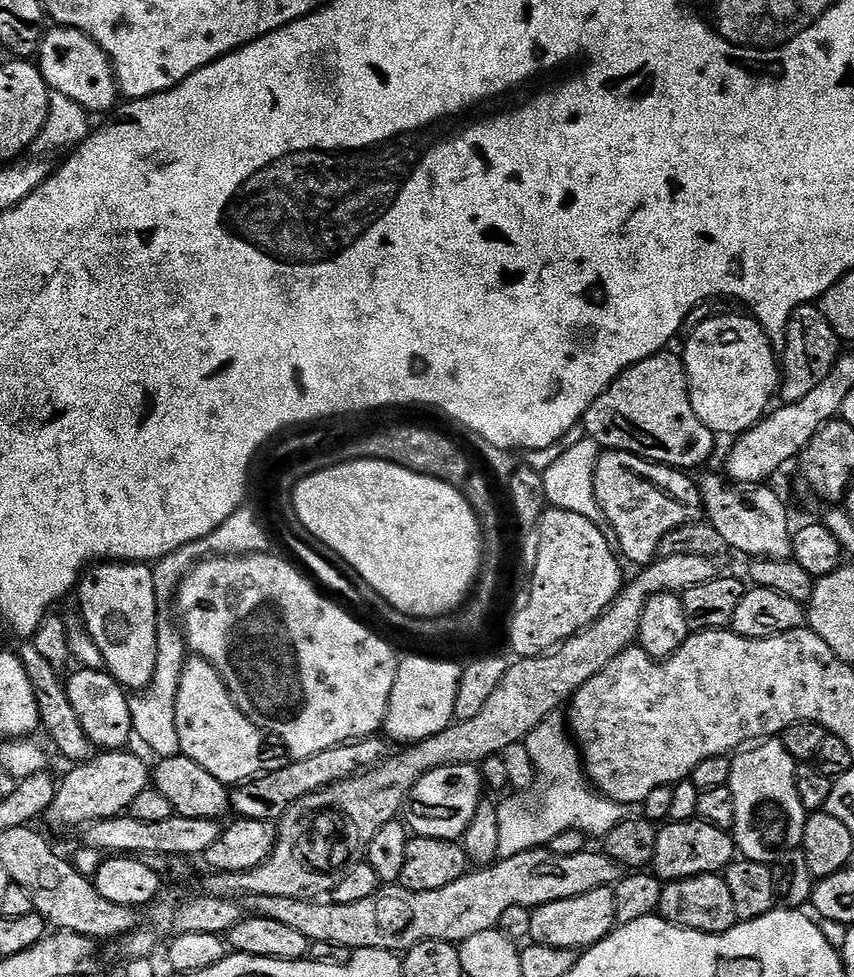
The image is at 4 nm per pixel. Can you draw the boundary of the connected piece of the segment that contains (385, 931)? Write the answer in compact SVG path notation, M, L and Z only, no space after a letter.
M547 847L532 848L529 852L497 859L496 863L488 865L487 868L470 870L465 876L458 878L458 882L450 882L450 886L442 886L442 890L415 892L403 886L382 886L377 892L370 894L370 898L345 904L277 896L246 896L243 897L242 904L253 916L274 918L274 922L283 922L293 930L298 930L298 934L302 934L313 945L329 943L330 946L348 947L353 950L377 948L393 954L403 954L415 944L421 944L427 940L445 940L447 944L459 945L461 940L474 938L474 934L482 934L482 930L497 927L503 912L510 910L510 906L540 908L543 904L566 898L578 898L578 894L586 894L590 890L599 888L612 888L619 884L622 879L621 866L603 851L592 851L559 856L549 852Z

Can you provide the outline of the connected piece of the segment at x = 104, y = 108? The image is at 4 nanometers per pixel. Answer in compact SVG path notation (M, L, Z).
M56 26L53 29L53 32L52 29L45 31L38 53L38 67L49 89L58 94L66 94L66 98L78 102L78 106L90 114L111 113L118 104L118 85L116 71L112 68L108 55L85 32L80 32L77 28Z

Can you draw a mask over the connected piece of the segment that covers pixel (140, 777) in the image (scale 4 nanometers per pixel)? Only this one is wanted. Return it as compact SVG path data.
M104 750L92 759L77 763L57 787L46 820L60 828L83 829L97 820L109 820L127 813L130 802L150 787L150 764L132 750Z

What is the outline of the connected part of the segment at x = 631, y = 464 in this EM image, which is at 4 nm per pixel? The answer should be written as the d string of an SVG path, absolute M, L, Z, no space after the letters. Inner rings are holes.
M601 451L594 470L594 494L602 514L614 526L614 534L618 534L619 551L627 563L651 564L670 530L697 523L705 515L700 485L688 476L691 475L687 471L667 468L629 452Z

